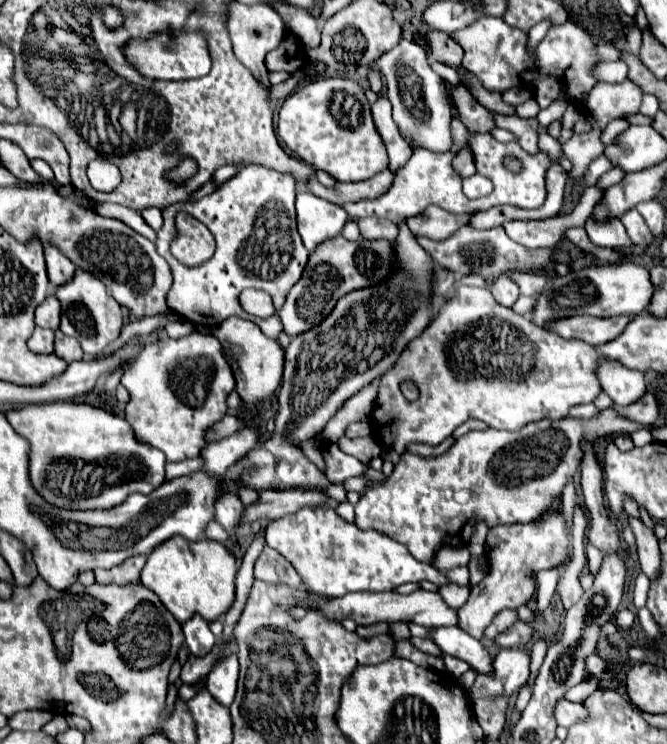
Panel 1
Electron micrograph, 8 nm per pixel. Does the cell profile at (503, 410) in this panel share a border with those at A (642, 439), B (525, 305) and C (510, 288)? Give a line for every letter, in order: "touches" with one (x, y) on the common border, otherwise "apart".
A: apart
B: touches (520, 313)
C: touches (495, 299)

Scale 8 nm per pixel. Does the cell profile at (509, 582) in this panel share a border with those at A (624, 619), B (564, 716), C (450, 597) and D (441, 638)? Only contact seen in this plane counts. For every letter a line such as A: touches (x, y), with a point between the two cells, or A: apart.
A: apart
B: apart
C: touches (465, 600)
D: touches (468, 634)

